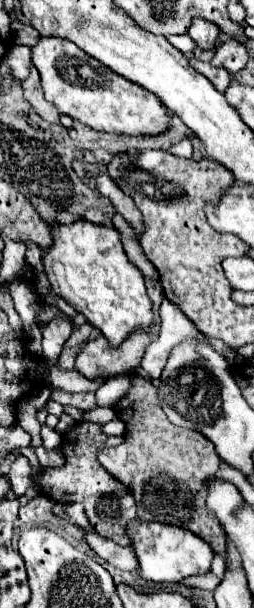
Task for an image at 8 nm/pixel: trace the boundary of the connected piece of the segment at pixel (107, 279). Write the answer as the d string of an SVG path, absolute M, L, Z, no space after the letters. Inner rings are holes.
M76 220L70 226L58 224L54 228L58 228L58 232L52 230L52 246L44 250L44 272L50 280L52 290L58 296L62 296L76 312L84 314L86 320L92 326L96 326L112 346L122 344L130 336L130 332L138 328L150 328L154 322L154 314L152 314L152 300L146 294L144 276L128 260L116 228L98 226L88 220Z

